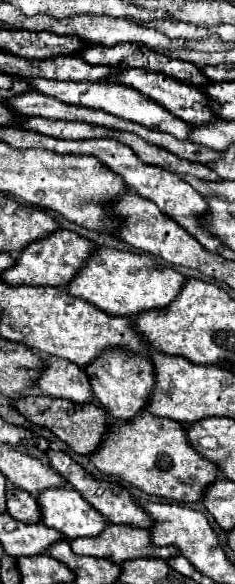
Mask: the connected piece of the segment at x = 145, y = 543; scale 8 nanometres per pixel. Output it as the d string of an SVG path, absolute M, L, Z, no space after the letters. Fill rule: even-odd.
M107 524L99 536L71 540L71 550L81 556L105 558L115 564L123 564L125 560L133 560L141 556L167 560L179 554L175 546L163 546L163 548L153 546L149 530L123 526L123 524Z

